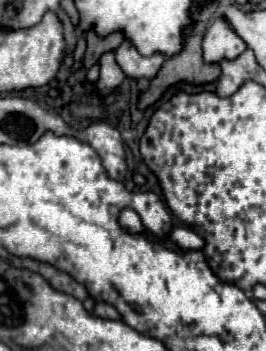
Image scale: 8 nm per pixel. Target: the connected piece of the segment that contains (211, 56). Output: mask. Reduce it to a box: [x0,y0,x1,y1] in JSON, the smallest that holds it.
[202,16,246,64]

